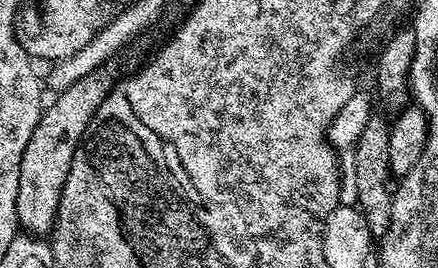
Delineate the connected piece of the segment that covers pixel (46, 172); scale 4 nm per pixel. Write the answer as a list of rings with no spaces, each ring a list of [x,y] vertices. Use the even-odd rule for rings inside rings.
[[[105,68],[97,69],[85,75],[79,82],[62,89],[53,104],[42,111],[40,120],[35,126],[35,134],[31,134],[31,142],[27,142],[27,150],[23,152],[23,166],[19,166],[19,198],[17,199],[17,223],[28,235],[45,238],[52,233],[53,223],[57,221],[57,207],[63,190],[63,182],[67,182],[67,174],[71,170],[71,158],[75,158],[75,150],[84,138],[87,126],[90,125],[95,111],[113,88],[115,76]]]

